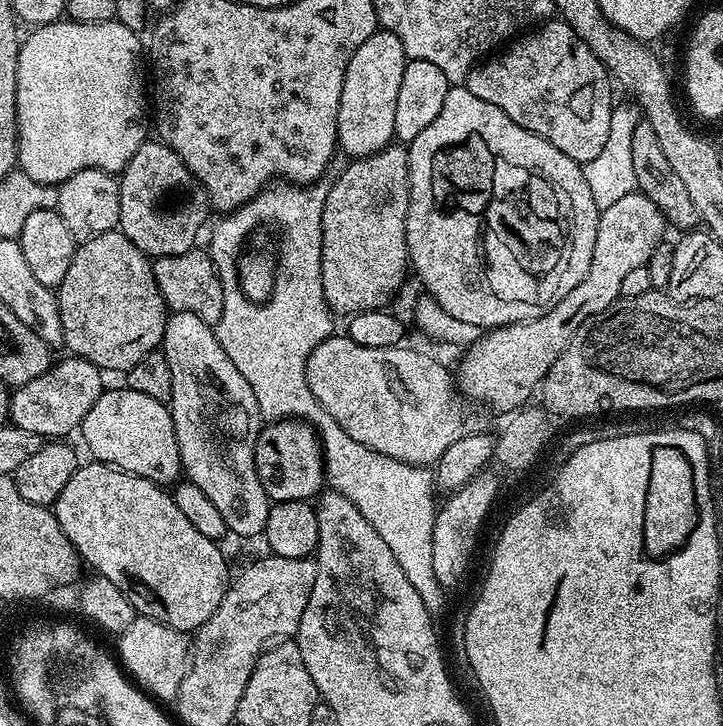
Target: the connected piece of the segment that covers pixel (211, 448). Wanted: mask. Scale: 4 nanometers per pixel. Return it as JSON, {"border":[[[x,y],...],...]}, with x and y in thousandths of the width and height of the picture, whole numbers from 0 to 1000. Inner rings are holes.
{"border":[[[274,433],[234,434],[224,483],[241,521],[235,566],[253,654],[290,686],[321,738],[358,740],[368,725],[373,690],[351,636],[362,574],[346,526],[307,482],[297,450],[279,444]]]}

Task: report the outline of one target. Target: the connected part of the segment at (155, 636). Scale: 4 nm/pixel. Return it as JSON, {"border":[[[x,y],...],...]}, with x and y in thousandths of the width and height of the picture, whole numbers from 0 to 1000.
{"border":[[[189,847],[174,868],[165,872],[166,901],[165,913],[173,927],[205,959],[217,966],[242,966],[249,955],[249,941],[256,928],[263,924],[263,882],[256,872],[241,868],[224,857],[207,853],[206,848]]]}

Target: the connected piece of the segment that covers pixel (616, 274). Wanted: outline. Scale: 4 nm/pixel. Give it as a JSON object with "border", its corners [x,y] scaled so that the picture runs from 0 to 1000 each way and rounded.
{"border":[[[884,262],[866,267],[866,273],[855,273],[849,284],[838,284],[830,295],[827,322],[822,328],[822,353],[816,361],[816,372],[811,372],[811,383],[805,383],[805,388],[799,388],[799,394],[794,394],[794,399],[788,399],[788,405],[783,405],[783,410],[777,410],[777,416],[772,416],[766,427],[721,446],[674,453],[657,471],[643,478],[636,503],[628,507],[628,522],[638,547],[649,552],[665,551],[672,561],[682,562],[683,566],[692,567],[690,570],[712,567],[726,561],[734,552],[730,550],[746,536],[747,526],[761,510],[761,504],[766,504],[772,488],[777,488],[788,466],[794,466],[799,449],[805,449],[811,438],[838,427],[838,421],[859,412],[858,401],[866,376],[895,365],[899,350],[905,350],[907,340],[920,329],[918,314],[921,315],[921,304],[916,289],[905,284],[905,278],[899,278],[899,273],[893,273]]]}

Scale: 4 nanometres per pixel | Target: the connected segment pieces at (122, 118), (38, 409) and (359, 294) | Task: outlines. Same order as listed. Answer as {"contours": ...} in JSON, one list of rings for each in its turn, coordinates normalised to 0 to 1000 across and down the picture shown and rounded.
{"contours":[[[[84,25],[72,33],[58,33],[43,40],[44,44],[32,51],[28,73],[25,74],[25,118],[22,124],[22,167],[25,168],[25,215],[22,223],[26,236],[33,237],[47,251],[54,253],[76,253],[82,256],[91,245],[108,240],[108,234],[134,231],[142,237],[165,240],[172,230],[185,218],[191,201],[206,191],[207,171],[202,164],[202,110],[194,106],[194,54],[195,51],[180,41],[165,28],[130,30],[115,33],[93,25]]],[[[98,488],[90,489],[90,496],[79,494],[66,511],[61,512],[53,521],[47,521],[47,526],[36,526],[26,530],[15,541],[11,552],[11,577],[19,587],[25,587],[25,592],[41,592],[41,598],[53,598],[58,603],[94,603],[98,595],[104,596],[111,588],[111,583],[119,576],[119,570],[124,565],[124,559],[130,559],[130,554],[136,554],[136,548],[147,539],[145,514],[133,501],[126,501],[122,496],[113,494],[112,490],[101,490]]],[[[544,196],[527,209],[510,215],[501,215],[481,223],[470,237],[470,244],[461,253],[452,255],[454,266],[445,284],[445,353],[443,355],[443,383],[445,405],[451,410],[455,426],[461,431],[472,430],[476,438],[483,438],[495,430],[535,426],[537,417],[548,408],[548,401],[559,391],[559,379],[566,379],[564,340],[562,339],[562,289],[564,288],[564,205],[552,197]]]]}

